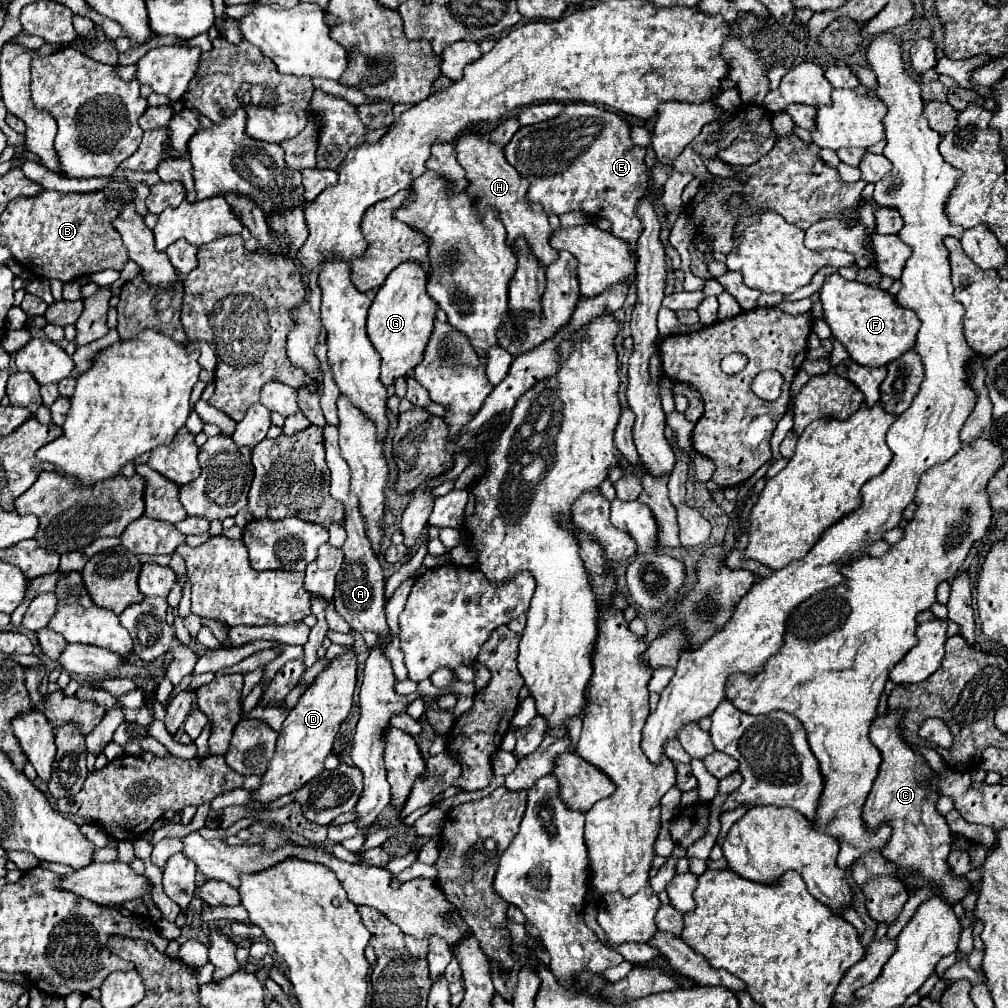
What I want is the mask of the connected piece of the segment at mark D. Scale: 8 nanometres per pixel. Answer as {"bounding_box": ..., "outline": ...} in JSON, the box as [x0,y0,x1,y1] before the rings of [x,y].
{"bounding_box":[255,646,357,802],"outline":[[[347,646],[343,654],[333,658],[329,666],[311,682],[303,692],[297,706],[289,712],[287,720],[277,738],[277,752],[263,774],[263,784],[255,790],[255,800],[271,802],[295,788],[307,784],[313,776],[323,772],[323,760],[331,754],[333,740],[339,732],[341,722],[347,718],[353,706],[353,690],[357,684],[357,650]]]}

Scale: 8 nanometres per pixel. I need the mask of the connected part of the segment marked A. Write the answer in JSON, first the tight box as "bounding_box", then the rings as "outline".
{"bounding_box":[323,426,393,638],"outline":[[[325,426],[323,438],[325,438],[327,466],[331,470],[331,488],[329,488],[329,492],[335,500],[339,500],[345,506],[343,528],[347,532],[347,540],[343,544],[345,564],[339,570],[337,588],[335,588],[335,596],[333,596],[335,612],[343,620],[347,620],[351,630],[371,630],[377,636],[393,638],[391,630],[387,626],[387,620],[385,620],[385,578],[383,578],[383,570],[381,570],[381,564],[379,564],[377,556],[371,552],[371,544],[367,544],[367,536],[363,532],[363,518],[359,516],[359,502],[355,500],[355,494],[351,494],[351,490],[349,490],[351,472],[349,472],[347,462],[341,458],[341,450],[339,450],[339,444],[337,444],[337,428],[335,426]]]}

